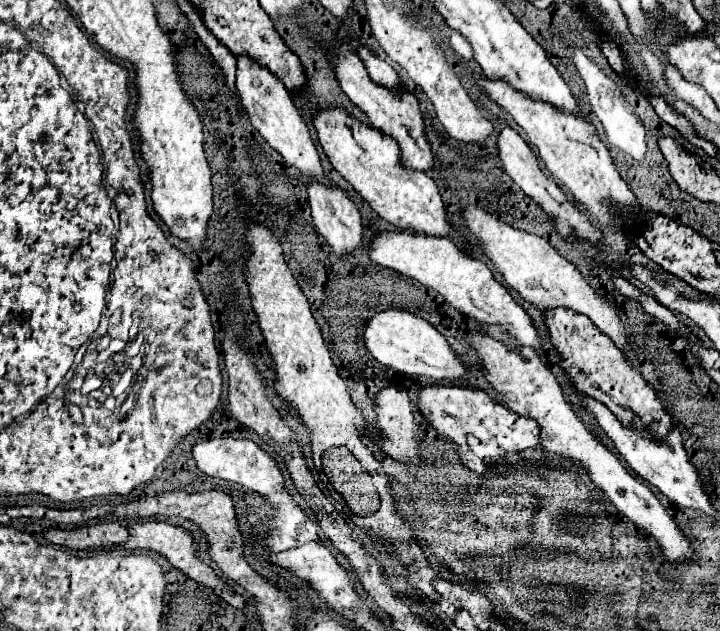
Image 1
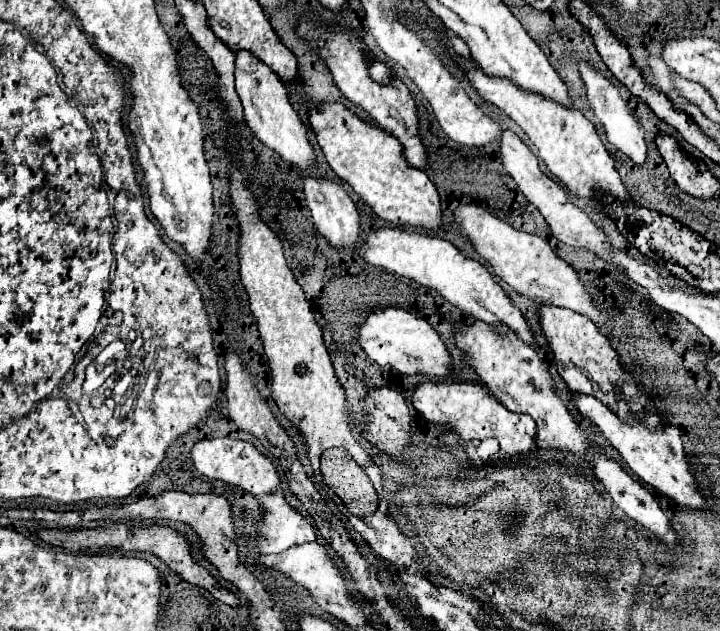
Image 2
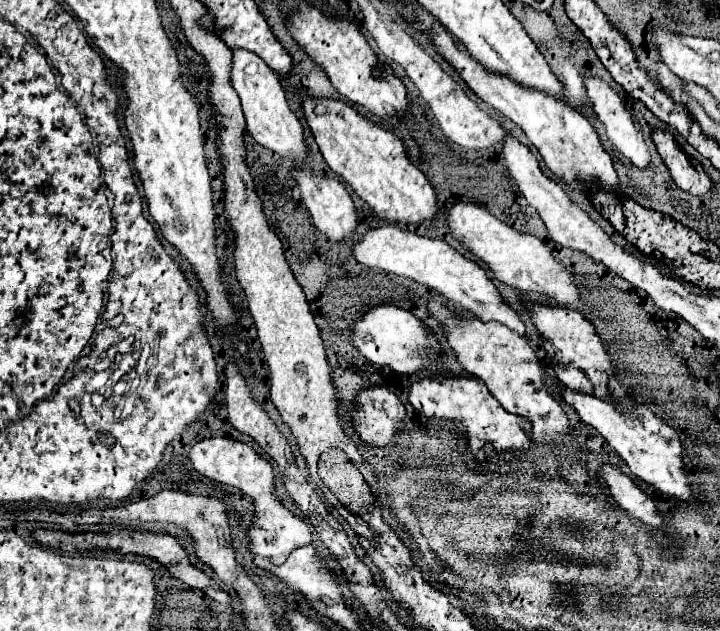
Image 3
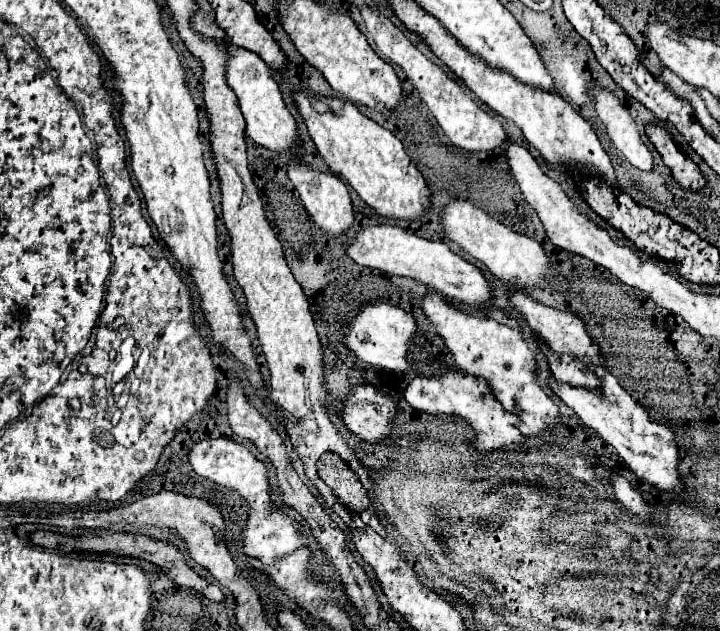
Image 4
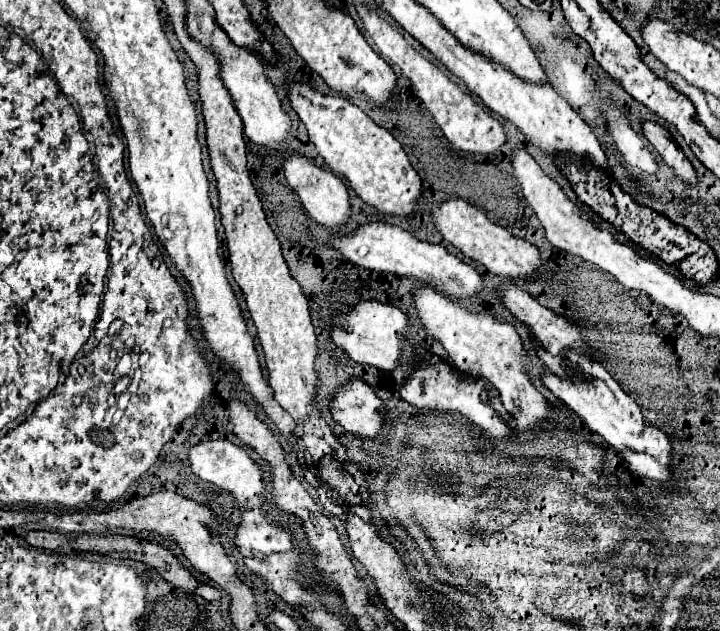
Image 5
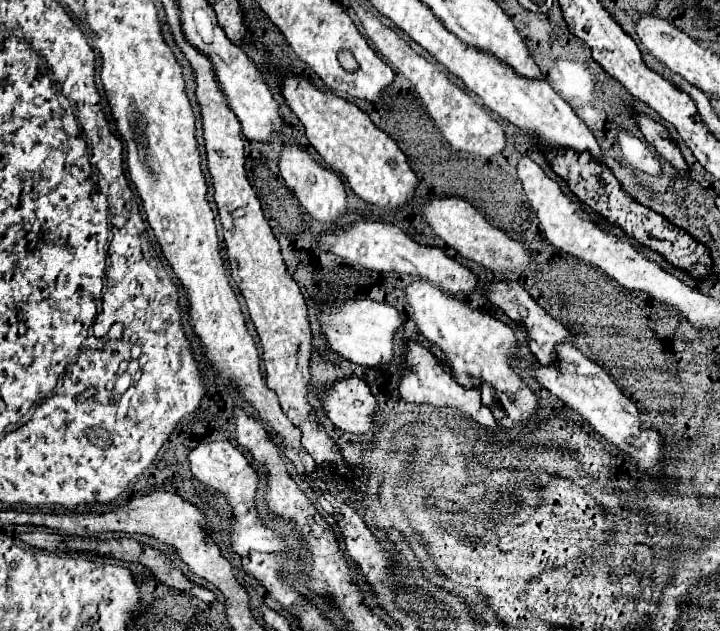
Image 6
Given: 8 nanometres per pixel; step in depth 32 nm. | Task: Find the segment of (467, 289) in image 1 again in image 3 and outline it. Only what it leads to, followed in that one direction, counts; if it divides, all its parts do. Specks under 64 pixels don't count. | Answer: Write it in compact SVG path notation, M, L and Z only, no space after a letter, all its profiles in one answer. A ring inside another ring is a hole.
M380 226L372 228L364 234L364 238L354 246L354 256L358 262L372 266L372 268L382 268L390 274L406 276L416 280L418 284L428 286L430 290L436 290L442 294L446 300L452 304L460 306L462 310L472 312L476 318L484 322L500 322L506 324L508 328L516 330L520 336L526 338L526 326L520 318L520 314L508 306L508 302L502 298L498 286L488 278L486 270L478 266L474 260L464 258L458 250L454 250L448 242L440 238L426 238L418 236L414 232L408 232L398 226Z

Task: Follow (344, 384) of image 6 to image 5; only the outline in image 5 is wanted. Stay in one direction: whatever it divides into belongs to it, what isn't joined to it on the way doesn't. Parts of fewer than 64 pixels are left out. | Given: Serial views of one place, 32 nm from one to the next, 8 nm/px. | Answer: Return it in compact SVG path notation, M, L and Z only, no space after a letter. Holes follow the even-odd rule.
M352 380L340 388L330 408L332 418L342 424L346 432L364 438L376 438L384 430L388 418L386 402L362 380Z

